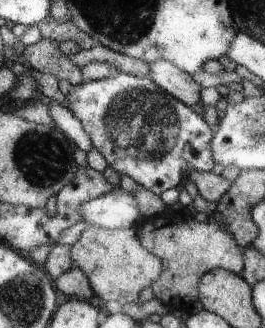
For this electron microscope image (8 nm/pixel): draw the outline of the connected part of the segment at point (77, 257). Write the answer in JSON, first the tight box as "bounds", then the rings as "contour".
{"bounds":[69,228,162,305],"contour":[[[85,228],[78,240],[69,246],[69,258],[73,267],[85,272],[93,294],[104,300],[104,302],[115,300],[121,305],[134,304],[143,288],[149,288],[157,278],[162,277],[162,260],[142,246],[141,240],[138,238],[137,229],[134,228]]]}

